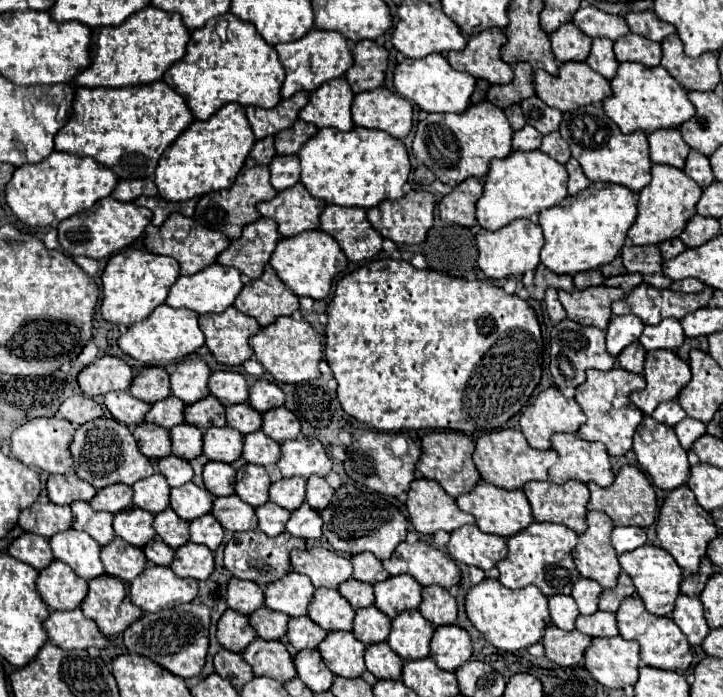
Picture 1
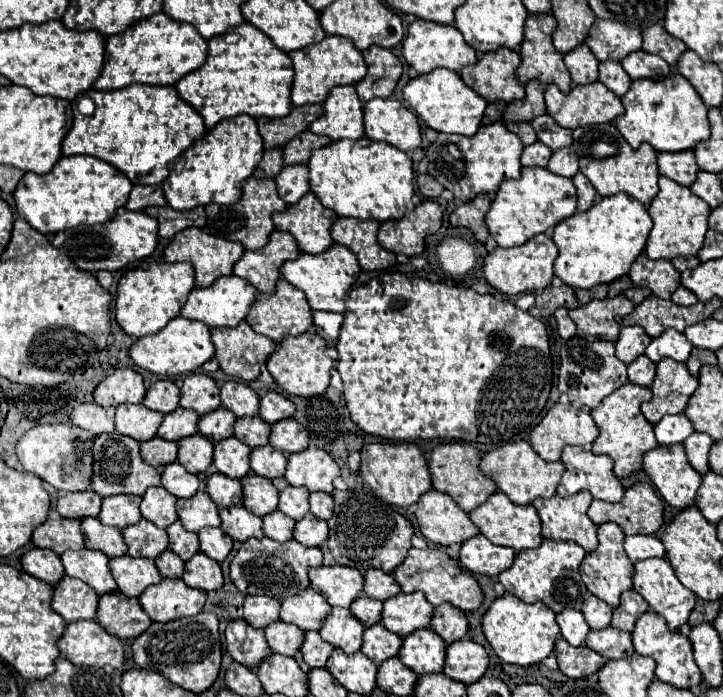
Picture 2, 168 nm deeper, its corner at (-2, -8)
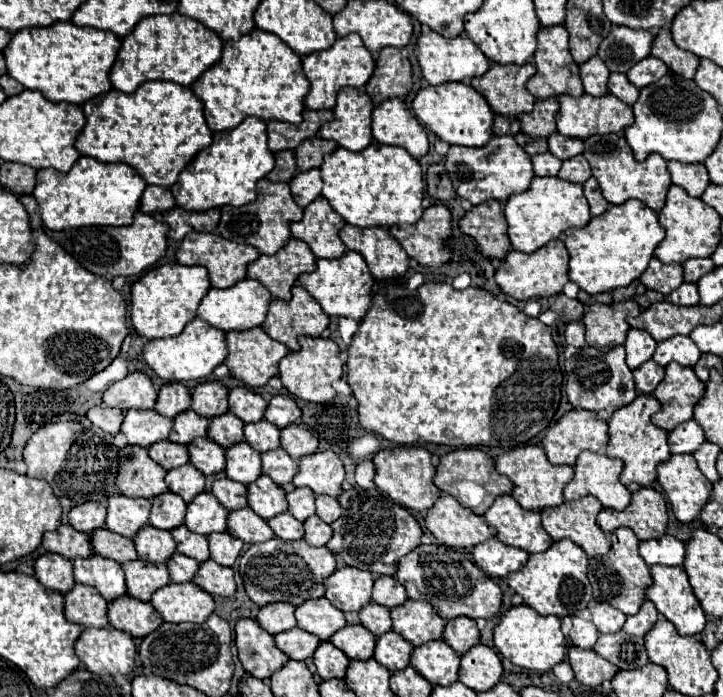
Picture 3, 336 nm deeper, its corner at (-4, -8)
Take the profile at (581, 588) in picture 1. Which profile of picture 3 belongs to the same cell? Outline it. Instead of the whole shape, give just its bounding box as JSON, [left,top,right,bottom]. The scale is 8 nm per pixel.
[590,602,626,634]

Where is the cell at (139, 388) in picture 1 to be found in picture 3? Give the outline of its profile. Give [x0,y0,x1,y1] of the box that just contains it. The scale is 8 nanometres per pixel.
[156,382,192,418]

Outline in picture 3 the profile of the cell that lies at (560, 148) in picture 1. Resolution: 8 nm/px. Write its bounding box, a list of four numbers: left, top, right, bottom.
[558,156,592,184]

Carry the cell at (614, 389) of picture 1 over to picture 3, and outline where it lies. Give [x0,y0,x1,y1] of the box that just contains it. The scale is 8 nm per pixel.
[606,394,672,486]

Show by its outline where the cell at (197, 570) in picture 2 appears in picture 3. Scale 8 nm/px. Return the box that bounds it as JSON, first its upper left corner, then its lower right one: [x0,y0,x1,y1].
[194,560,236,598]

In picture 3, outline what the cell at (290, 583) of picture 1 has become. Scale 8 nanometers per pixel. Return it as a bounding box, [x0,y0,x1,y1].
[296,598,346,640]

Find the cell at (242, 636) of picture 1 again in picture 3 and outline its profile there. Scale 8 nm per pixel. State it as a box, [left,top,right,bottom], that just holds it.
[236,618,288,680]

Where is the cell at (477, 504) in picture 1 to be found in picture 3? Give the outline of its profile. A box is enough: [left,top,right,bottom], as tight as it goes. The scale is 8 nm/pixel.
[484,496,554,554]

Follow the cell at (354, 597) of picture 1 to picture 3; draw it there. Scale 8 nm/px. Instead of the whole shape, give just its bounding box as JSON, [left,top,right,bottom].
[360,602,392,636]

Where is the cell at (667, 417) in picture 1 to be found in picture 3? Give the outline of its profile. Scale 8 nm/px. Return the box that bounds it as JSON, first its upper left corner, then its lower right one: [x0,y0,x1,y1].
[668,420,706,454]

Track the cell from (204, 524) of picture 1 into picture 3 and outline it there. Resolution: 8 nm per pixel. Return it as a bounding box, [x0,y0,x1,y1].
[208,532,242,566]

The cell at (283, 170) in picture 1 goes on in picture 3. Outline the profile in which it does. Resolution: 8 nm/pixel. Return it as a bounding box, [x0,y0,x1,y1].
[290,170,322,208]

